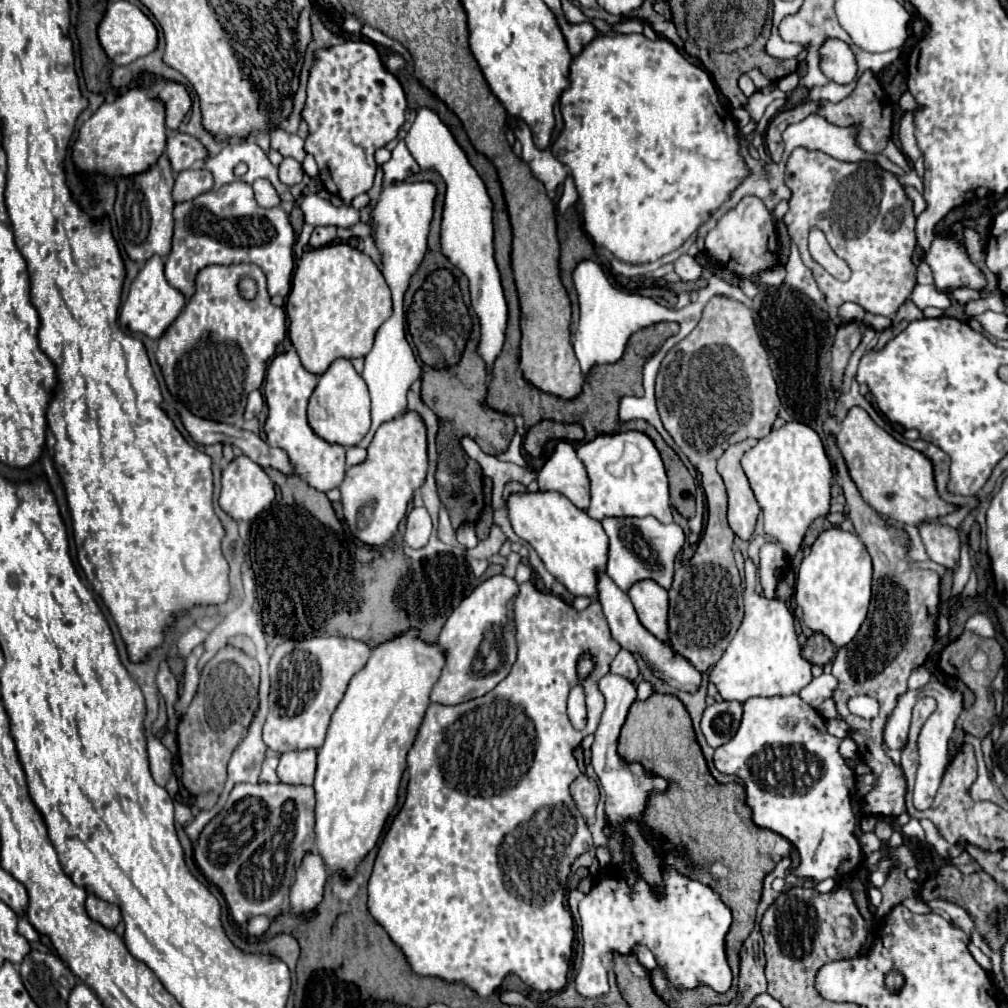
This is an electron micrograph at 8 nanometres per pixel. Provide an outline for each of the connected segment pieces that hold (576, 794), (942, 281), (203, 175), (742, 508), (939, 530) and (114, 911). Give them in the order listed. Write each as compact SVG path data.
M578 776L578 780L574 780L574 784L570 786L570 792L572 792L572 798L580 810L580 814L584 816L586 824L594 824L596 820L596 806L598 804L598 796L600 796L600 790L598 790L598 784L588 778L588 776Z
M936 235L926 254L926 264L932 270L934 286L944 294L962 286L978 292L986 288L984 274L972 264L964 244L952 236Z
M198 168L198 170L184 170L176 176L176 184L174 184L174 192L172 198L176 204L192 200L204 192L208 192L212 188L214 180L210 180L210 172Z
M754 440L732 444L718 460L718 474L722 476L728 492L728 524L740 540L750 540L760 506L752 494L746 474L740 466L740 458L754 446Z
M922 522L918 526L920 538L926 546L926 552L932 562L938 562L950 570L958 568L958 554L960 554L960 534L956 528L936 524L936 522Z
M90 894L86 900L86 910L90 912L90 918L100 922L102 926L114 930L116 924L120 922L120 908L116 904L110 904L106 900L100 900L98 896Z

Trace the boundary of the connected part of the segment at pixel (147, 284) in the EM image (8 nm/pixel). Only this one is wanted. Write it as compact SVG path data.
M152 256L144 268L138 272L138 276L134 278L132 286L130 286L130 292L128 292L128 298L122 306L122 312L120 312L120 324L124 328L128 328L130 332L138 332L138 334L144 334L152 340L158 340L166 330L168 326L178 318L178 314L182 312L186 304L186 298L182 292L178 292L176 288L172 288L164 276L164 262L160 256Z

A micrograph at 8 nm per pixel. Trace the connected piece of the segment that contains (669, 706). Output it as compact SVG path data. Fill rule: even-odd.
M654 692L644 702L636 700L622 728L618 752L624 760L630 760L630 762L638 760L648 770L660 776L666 776L666 780L670 782L670 788L666 794L650 798L646 820L644 820L646 826L654 828L654 832L658 832L660 836L668 840L666 858L660 858L650 848L650 842L640 836L638 824L624 822L624 830L628 830L630 836L634 838L634 858L640 866L644 880L652 884L652 888L662 888L660 864L666 860L666 864L678 864L678 868L686 872L688 876L698 876L698 880L702 880L704 884L714 884L714 888L722 888L726 896L728 894L734 896L738 888L738 904L726 902L730 904L730 910L734 912L734 924L730 926L730 932L726 936L726 954L730 960L730 968L734 970L734 976L738 978L738 970L740 970L738 948L742 948L742 942L750 936L754 928L756 908L762 896L762 882L766 874L774 870L776 862L788 856L790 842L784 836L766 828L758 828L752 822L752 810L746 804L746 790L742 784L736 784L736 782L720 784L714 780L714 776L710 774L706 766L706 758L696 742L696 736L692 740L690 714L676 696ZM730 812L732 812L732 822L730 822ZM676 844L688 848L690 862L698 864L700 870L694 866L688 872L684 868L684 862L676 862L668 854L668 850ZM734 844L738 844L738 848ZM716 862L722 862L722 868L724 868L724 876L720 884L716 884L710 874L710 868Z

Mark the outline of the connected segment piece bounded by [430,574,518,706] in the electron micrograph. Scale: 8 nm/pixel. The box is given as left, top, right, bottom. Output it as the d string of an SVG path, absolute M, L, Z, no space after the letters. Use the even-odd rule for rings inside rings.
M498 574L498 576L492 576L490 580L482 582L452 612L452 616L446 620L446 624L440 632L440 638L438 638L438 646L444 652L446 664L442 668L438 682L432 688L432 694L430 694L432 704L438 702L438 704L446 704L446 706L456 706L456 704L480 698L480 696L488 694L500 680L504 680L508 676L512 664L516 662L516 636L514 636L514 610L512 610L512 602L514 602L516 594L518 594L516 580L506 578L504 574ZM494 626L502 628L502 668L496 674L476 678L472 674L472 662L476 658L484 632Z

